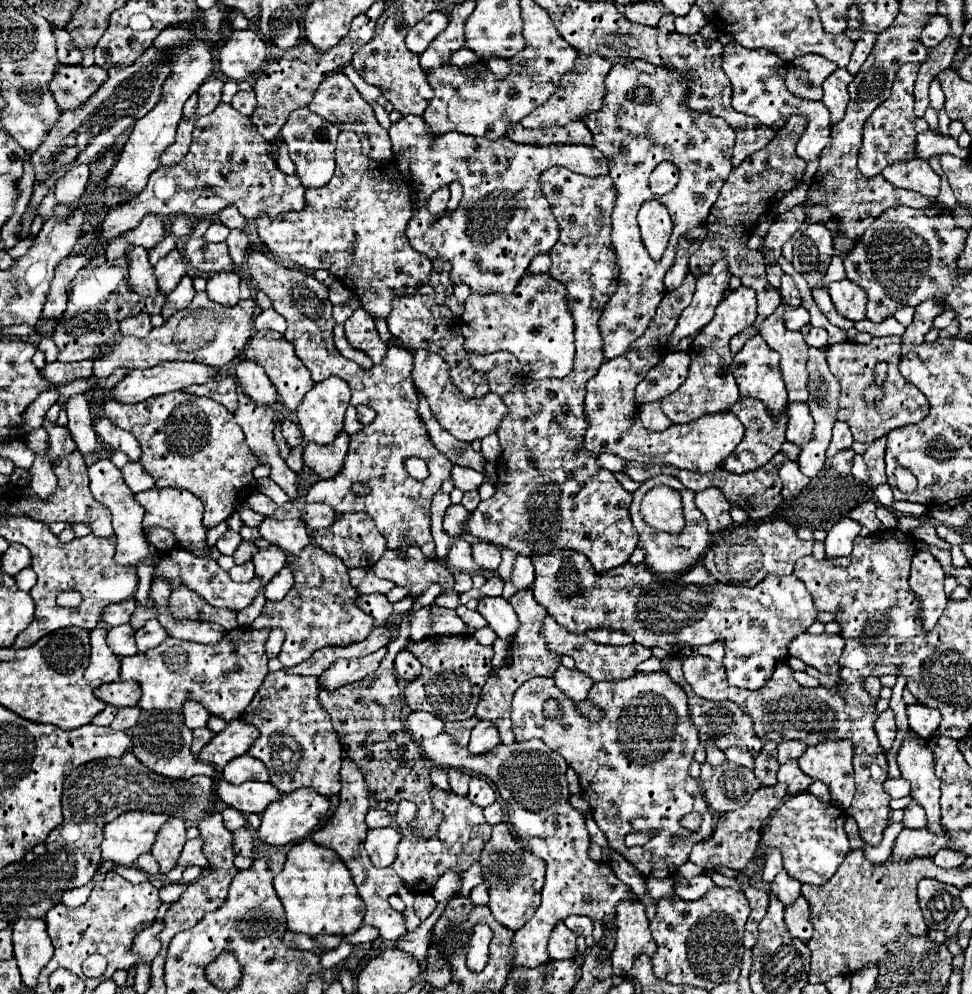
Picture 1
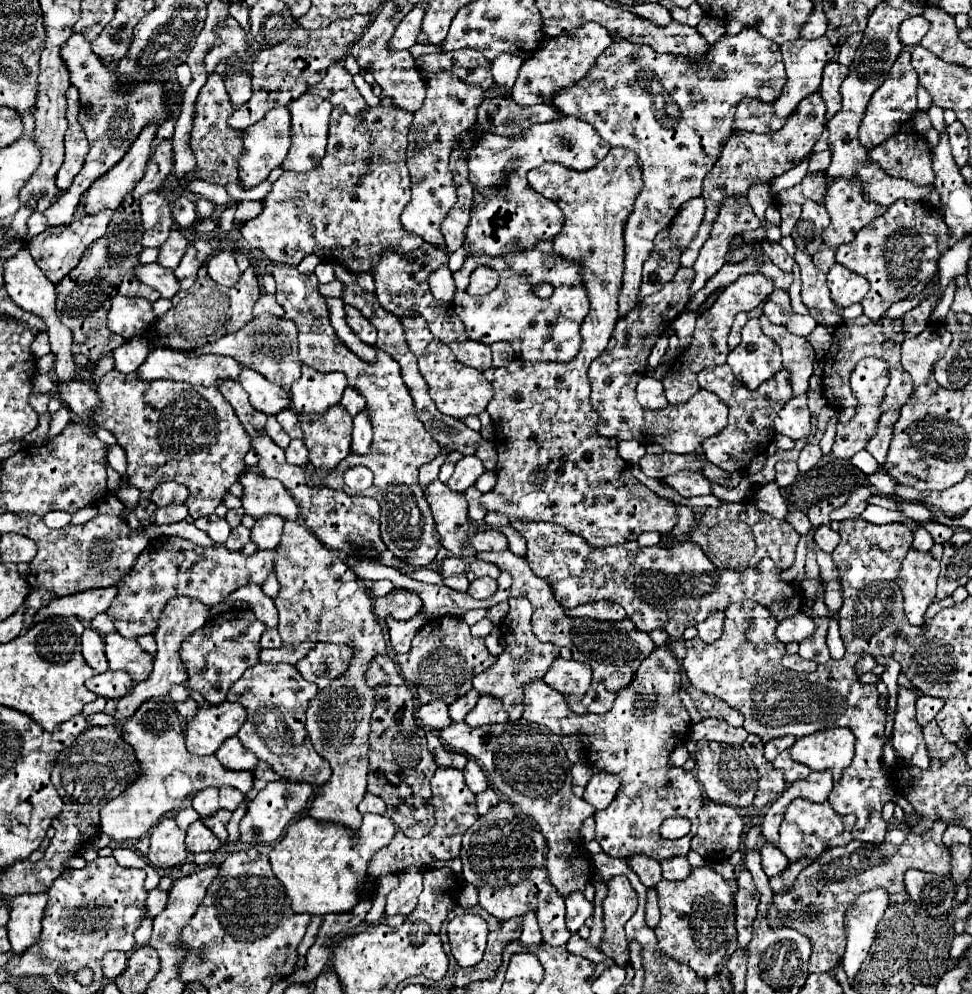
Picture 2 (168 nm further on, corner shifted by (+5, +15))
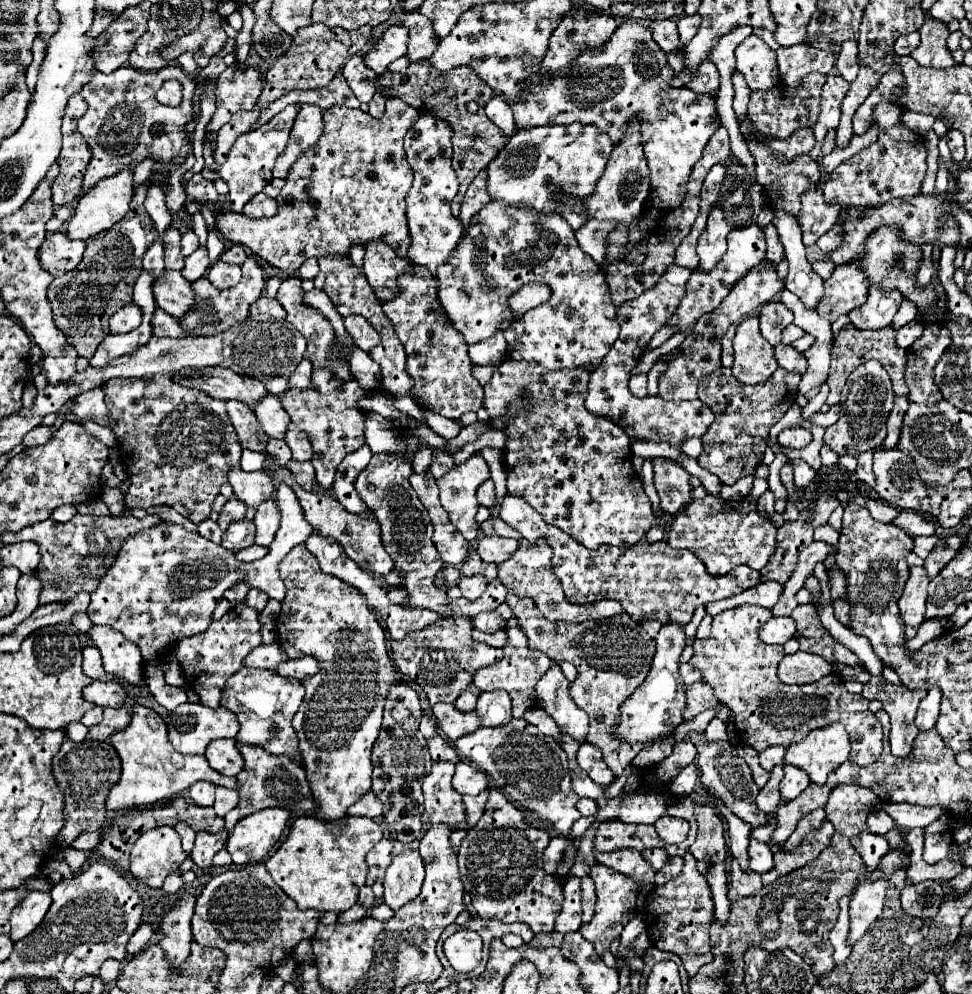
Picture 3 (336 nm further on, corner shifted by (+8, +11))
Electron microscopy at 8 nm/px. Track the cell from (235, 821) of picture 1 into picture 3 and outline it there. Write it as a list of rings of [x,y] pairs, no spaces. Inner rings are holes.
[[[216,787],[216,803],[214,803],[214,811],[216,815],[224,817],[230,809],[234,809],[234,805],[238,803],[238,793],[226,787]]]

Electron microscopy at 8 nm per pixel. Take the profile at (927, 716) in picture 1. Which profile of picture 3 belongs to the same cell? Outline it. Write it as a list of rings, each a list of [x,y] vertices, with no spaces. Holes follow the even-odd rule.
[[[932,687],[928,689],[928,695],[920,701],[918,713],[916,713],[916,727],[920,731],[928,731],[934,727],[940,713],[940,689]]]

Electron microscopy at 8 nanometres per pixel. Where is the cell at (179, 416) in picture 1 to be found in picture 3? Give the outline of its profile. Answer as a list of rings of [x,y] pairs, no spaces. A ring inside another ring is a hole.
[[[170,375],[130,381],[118,377],[108,381],[108,385],[104,385],[104,391],[108,417],[114,421],[112,433],[116,435],[120,459],[130,479],[124,503],[134,509],[150,509],[160,503],[166,503],[196,525],[208,519],[214,497],[220,493],[220,487],[228,481],[228,471],[240,465],[242,455],[240,441],[226,413],[226,403],[216,401],[202,391],[176,385]]]

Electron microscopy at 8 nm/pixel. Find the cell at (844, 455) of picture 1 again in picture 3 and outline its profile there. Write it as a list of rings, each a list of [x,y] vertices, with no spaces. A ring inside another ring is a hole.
[[[866,361],[864,365],[856,367],[846,381],[846,389],[842,389],[840,419],[838,423],[826,429],[824,443],[830,445],[830,449],[838,453],[838,457],[842,455],[858,457],[868,449],[880,447],[882,439],[886,437],[886,415],[892,409],[892,401],[894,401],[894,391],[890,377],[878,361]]]

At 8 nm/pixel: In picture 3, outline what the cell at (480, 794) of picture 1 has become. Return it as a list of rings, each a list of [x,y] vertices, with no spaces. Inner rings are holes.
[[[460,761],[456,765],[452,785],[460,795],[478,795],[482,789],[488,787],[488,777],[486,777],[486,773],[482,769]]]

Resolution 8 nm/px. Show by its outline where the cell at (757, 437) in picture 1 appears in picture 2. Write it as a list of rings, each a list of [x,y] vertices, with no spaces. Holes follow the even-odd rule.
[[[719,365],[719,367],[703,369],[699,373],[699,385],[705,391],[717,393],[717,397],[729,409],[727,429],[719,431],[715,437],[709,437],[703,443],[707,461],[711,461],[713,465],[717,465],[719,469],[729,471],[729,473],[745,471],[745,467],[749,467],[751,459],[757,457],[757,455],[767,453],[767,447],[773,443],[773,437],[775,437],[773,419],[785,407],[785,403],[793,397],[791,381],[789,381],[789,371],[785,367],[781,367],[779,375],[775,375],[769,381],[765,381],[763,385],[759,385],[759,389],[751,391],[741,381],[735,379],[735,375],[731,373],[729,365]]]

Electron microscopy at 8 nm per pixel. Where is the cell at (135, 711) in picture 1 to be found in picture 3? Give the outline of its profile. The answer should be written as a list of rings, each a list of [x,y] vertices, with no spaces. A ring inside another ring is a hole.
[[[72,723],[66,727],[66,737],[72,741],[84,741],[88,735],[88,727],[84,723]]]

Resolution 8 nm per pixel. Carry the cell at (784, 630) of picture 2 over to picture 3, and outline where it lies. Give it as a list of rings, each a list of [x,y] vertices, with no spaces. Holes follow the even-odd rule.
[[[772,617],[764,627],[760,627],[760,639],[764,643],[784,645],[796,635],[796,623],[792,617]]]

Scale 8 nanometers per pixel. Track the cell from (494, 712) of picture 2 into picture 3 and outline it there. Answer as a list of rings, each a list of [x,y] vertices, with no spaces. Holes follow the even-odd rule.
[[[486,691],[480,693],[476,715],[480,717],[482,727],[506,725],[512,719],[512,703],[506,691]]]

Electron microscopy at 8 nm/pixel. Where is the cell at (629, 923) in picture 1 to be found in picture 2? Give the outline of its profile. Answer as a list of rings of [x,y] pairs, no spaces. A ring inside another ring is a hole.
[[[625,875],[611,877],[607,881],[609,893],[603,899],[603,923],[605,935],[601,941],[601,953],[611,957],[617,965],[629,963],[629,949],[625,941],[625,923],[637,911],[637,893]]]

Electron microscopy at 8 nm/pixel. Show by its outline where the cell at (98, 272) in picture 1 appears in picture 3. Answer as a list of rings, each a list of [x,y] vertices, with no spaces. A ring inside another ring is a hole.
[[[152,181],[140,183],[134,189],[130,211],[116,225],[112,225],[112,229],[88,239],[80,265],[72,273],[54,277],[54,281],[48,285],[48,301],[52,305],[54,323],[68,337],[68,343],[78,351],[80,357],[90,359],[94,355],[102,339],[110,335],[108,317],[132,301],[132,287],[142,271],[142,255],[156,239],[152,219],[144,209],[144,197],[150,185]]]

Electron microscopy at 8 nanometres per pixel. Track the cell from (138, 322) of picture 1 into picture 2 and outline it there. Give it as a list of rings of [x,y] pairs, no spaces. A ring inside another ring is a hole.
[[[115,297],[109,311],[109,329],[123,339],[143,335],[155,323],[153,307],[143,297]]]

